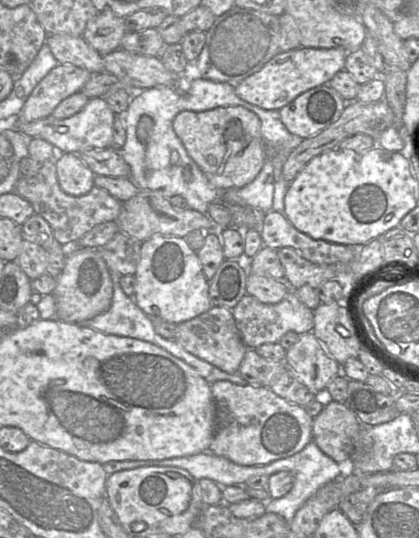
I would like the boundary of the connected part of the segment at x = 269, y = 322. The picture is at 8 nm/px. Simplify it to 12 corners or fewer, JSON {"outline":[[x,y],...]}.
{"outline":[[293,291],[276,304],[246,294],[232,309],[252,349],[313,332]]}

